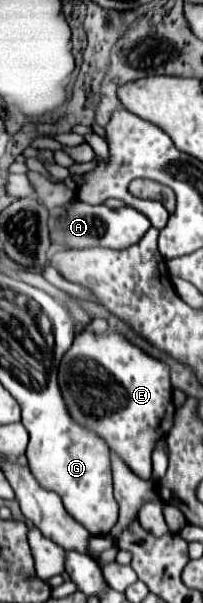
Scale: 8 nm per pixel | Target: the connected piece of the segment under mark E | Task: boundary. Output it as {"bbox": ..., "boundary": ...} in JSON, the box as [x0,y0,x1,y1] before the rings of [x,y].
{"bbox":[57,328,175,480],"boundary":[[[87,328],[63,354],[57,380],[71,418],[101,436],[131,472],[149,480],[151,452],[157,440],[167,436],[175,418],[169,368],[117,332],[93,334]]]}

